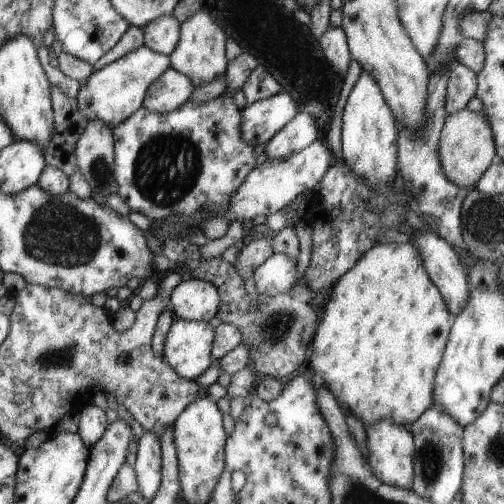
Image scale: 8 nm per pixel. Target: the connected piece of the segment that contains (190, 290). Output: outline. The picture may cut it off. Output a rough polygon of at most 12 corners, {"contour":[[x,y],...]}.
{"contour":[[191,278],[170,295],[175,316],[210,321],[222,305],[219,290]]}

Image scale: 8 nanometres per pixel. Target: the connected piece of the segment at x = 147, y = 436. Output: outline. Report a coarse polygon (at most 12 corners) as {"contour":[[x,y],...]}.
{"contour":[[145,431],[136,444],[139,494],[150,502],[161,484],[161,443]]}

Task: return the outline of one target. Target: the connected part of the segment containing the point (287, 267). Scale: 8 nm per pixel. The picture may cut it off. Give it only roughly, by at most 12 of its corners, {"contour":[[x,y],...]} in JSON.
{"contour":[[274,253],[254,270],[258,295],[286,293],[297,262]]}

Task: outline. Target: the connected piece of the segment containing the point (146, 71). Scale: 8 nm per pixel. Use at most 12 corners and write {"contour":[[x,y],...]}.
{"contour":[[144,44],[94,71],[76,96],[114,128],[143,106],[170,56]]}

